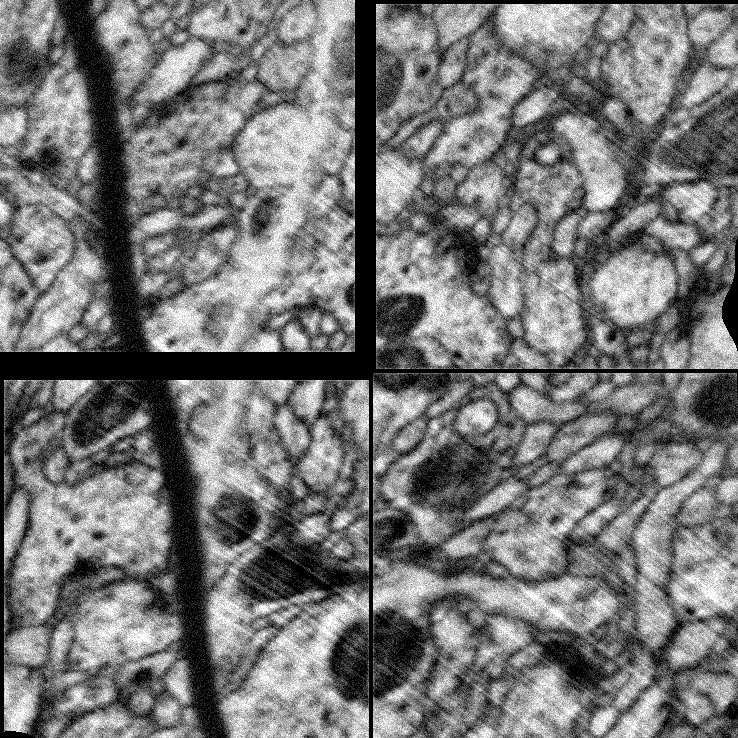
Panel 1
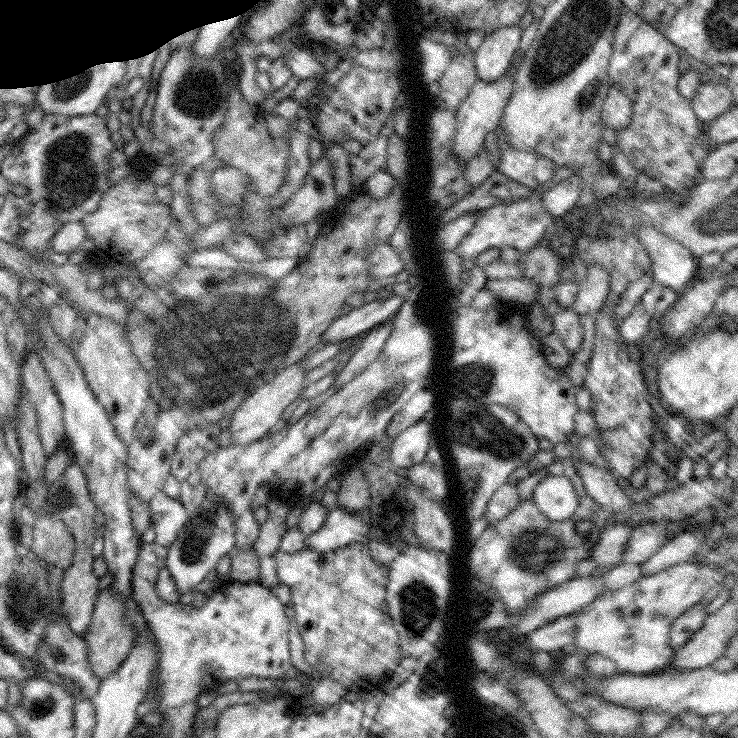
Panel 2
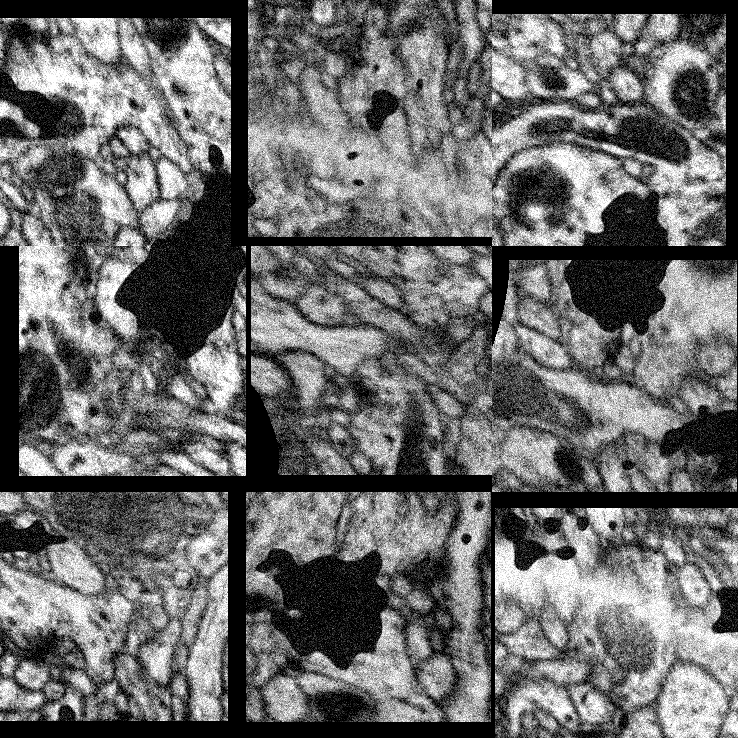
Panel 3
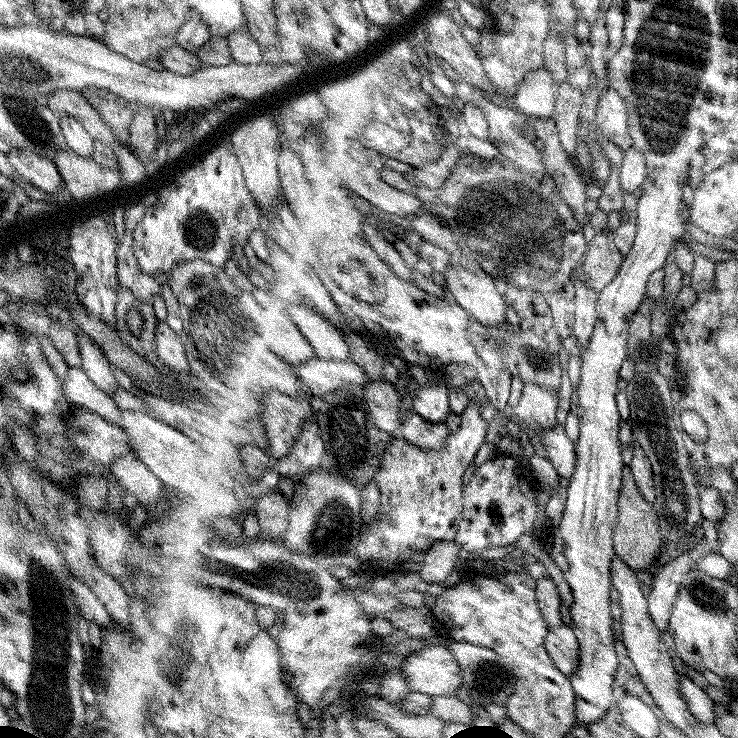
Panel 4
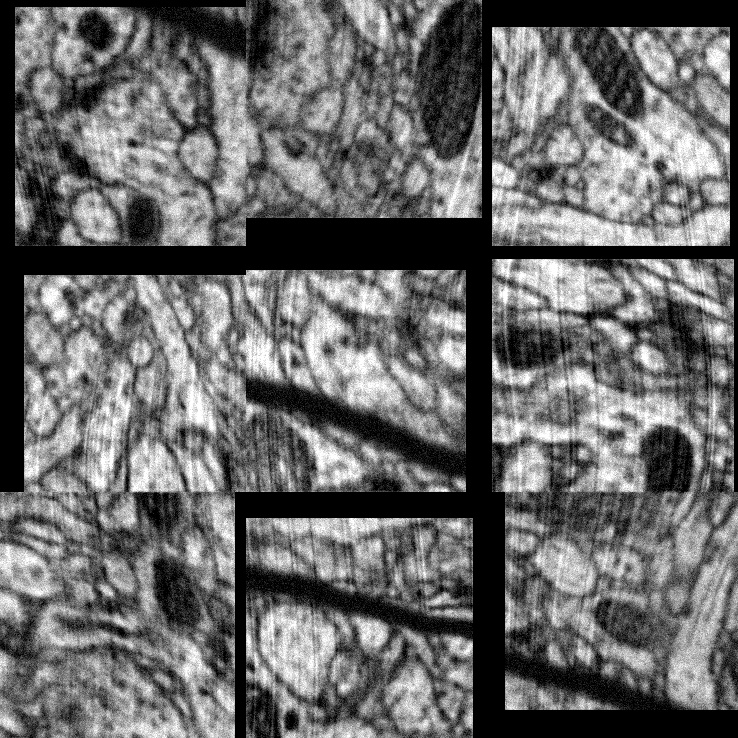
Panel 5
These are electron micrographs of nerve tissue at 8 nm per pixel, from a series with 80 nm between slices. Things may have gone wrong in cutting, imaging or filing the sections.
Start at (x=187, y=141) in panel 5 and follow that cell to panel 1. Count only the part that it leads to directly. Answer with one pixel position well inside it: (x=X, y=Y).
(x=28, y=647)

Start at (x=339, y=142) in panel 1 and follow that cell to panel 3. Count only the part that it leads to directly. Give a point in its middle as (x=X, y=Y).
(x=641, y=735)

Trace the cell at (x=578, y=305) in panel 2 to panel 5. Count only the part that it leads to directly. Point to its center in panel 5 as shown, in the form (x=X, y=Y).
(x=368, y=551)

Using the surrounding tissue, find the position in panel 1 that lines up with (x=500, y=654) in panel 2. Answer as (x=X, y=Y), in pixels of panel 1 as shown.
(x=410, y=569)

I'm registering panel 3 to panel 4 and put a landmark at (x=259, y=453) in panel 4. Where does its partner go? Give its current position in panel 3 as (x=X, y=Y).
(x=610, y=41)

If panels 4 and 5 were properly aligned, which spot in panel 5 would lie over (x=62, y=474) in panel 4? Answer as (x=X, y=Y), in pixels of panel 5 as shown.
(x=687, y=366)

